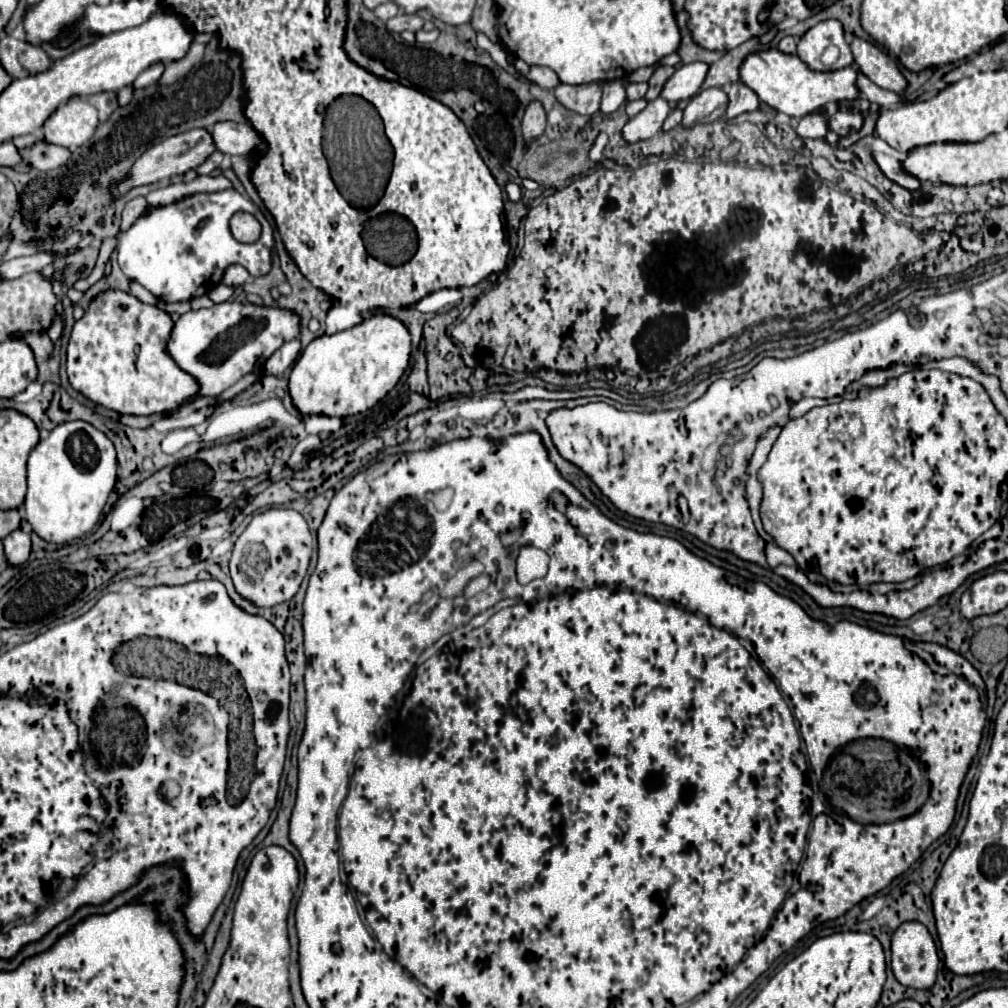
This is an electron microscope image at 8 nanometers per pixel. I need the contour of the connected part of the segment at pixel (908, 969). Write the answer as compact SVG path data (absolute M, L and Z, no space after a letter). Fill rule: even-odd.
M904 922L892 936L892 972L902 986L930 988L936 982L938 950L920 922Z

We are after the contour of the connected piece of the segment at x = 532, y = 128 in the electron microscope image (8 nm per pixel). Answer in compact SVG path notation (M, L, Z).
M532 100L526 106L524 118L522 118L522 134L524 134L526 142L530 142L538 134L542 134L544 128L546 128L546 112L544 112L544 106L538 100Z

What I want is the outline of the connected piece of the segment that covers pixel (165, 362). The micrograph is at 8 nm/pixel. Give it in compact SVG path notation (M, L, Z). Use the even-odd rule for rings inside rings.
M108 290L100 296L96 296L82 316L72 328L70 344L68 344L68 360L66 360L66 372L70 378L70 384L90 398L94 404L100 404L108 410L114 410L118 414L132 414L132 416L150 416L150 414L172 414L180 406L194 400L200 392L200 384L196 384L196 378L186 374L174 360L168 356L168 336L174 328L174 322L168 312L142 304L138 298L134 298L128 292L120 290Z

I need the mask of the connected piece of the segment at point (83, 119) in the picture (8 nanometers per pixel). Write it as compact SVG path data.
M74 96L58 108L44 124L44 140L48 144L76 148L92 138L98 126L98 112L86 100Z

